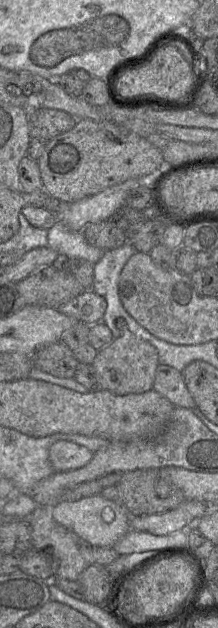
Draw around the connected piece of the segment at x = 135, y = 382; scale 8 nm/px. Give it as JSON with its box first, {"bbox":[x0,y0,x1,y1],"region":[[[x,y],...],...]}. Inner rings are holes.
{"bbox":[92,335,159,395],"region":[[[123,335],[98,351],[92,366],[100,389],[118,395],[140,394],[153,389],[159,365],[157,349],[135,335]]]}

